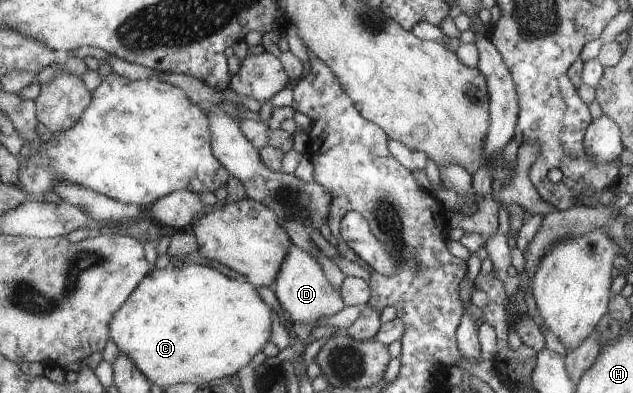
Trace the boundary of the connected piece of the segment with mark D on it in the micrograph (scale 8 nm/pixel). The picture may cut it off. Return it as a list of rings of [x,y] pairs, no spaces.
[[[292,243],[292,248],[288,252],[287,261],[284,262],[280,276],[270,287],[275,292],[281,308],[288,312],[292,323],[306,323],[312,330],[318,327],[316,322],[321,318],[327,318],[338,314],[344,310],[345,302],[341,290],[336,289],[326,278],[320,262],[312,258],[307,250],[302,250],[300,246]]]

